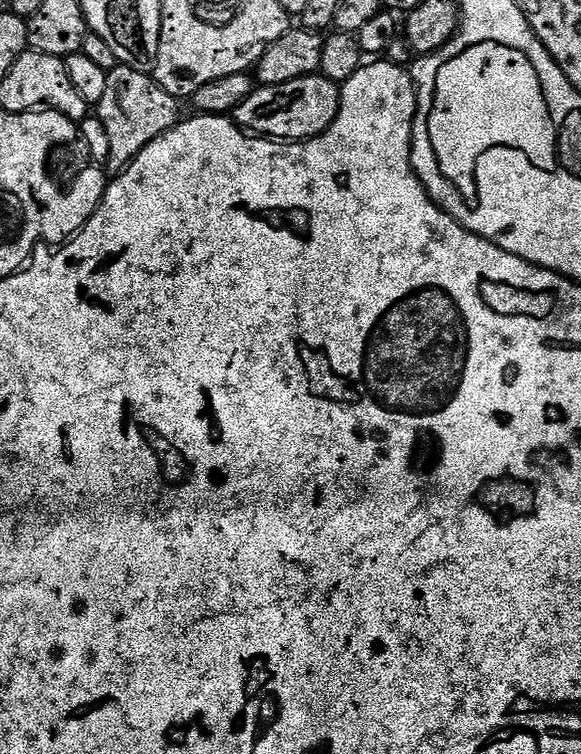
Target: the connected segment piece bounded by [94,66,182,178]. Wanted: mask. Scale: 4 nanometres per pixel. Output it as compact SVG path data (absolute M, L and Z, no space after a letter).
M117 66L110 70L102 102L94 108L94 116L101 120L110 142L107 175L112 178L119 176L143 148L154 142L154 138L176 127L182 116L180 104L181 101L162 90L159 82L148 72L140 72L137 68L127 66Z

